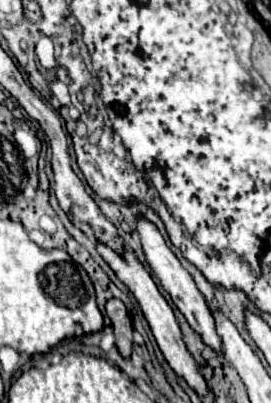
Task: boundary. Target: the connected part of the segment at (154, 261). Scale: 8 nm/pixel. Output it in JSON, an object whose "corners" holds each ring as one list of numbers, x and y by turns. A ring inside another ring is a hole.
{"corners":[[138,220,138,232,140,232,142,248,144,248,144,254,146,254,146,260,148,260,150,268,152,268,152,272,156,274,156,278,160,280,160,284,164,286,164,290,170,294,170,298,172,298,172,302,178,306,178,310,186,316,190,328,192,328,192,330,202,338,202,342,204,342,206,346,210,346,216,354,224,354,224,352,222,352,222,350,224,350,224,344,222,344,222,338,220,338,218,332,216,332,214,314,212,314,212,310,208,308,208,304,206,304,202,292,196,288,196,284,194,284,192,276,188,274,188,270,182,268,182,264,178,262,178,258,174,256,174,252,166,246,162,234,156,230,154,224,150,224,150,222,146,222,146,220]]}

